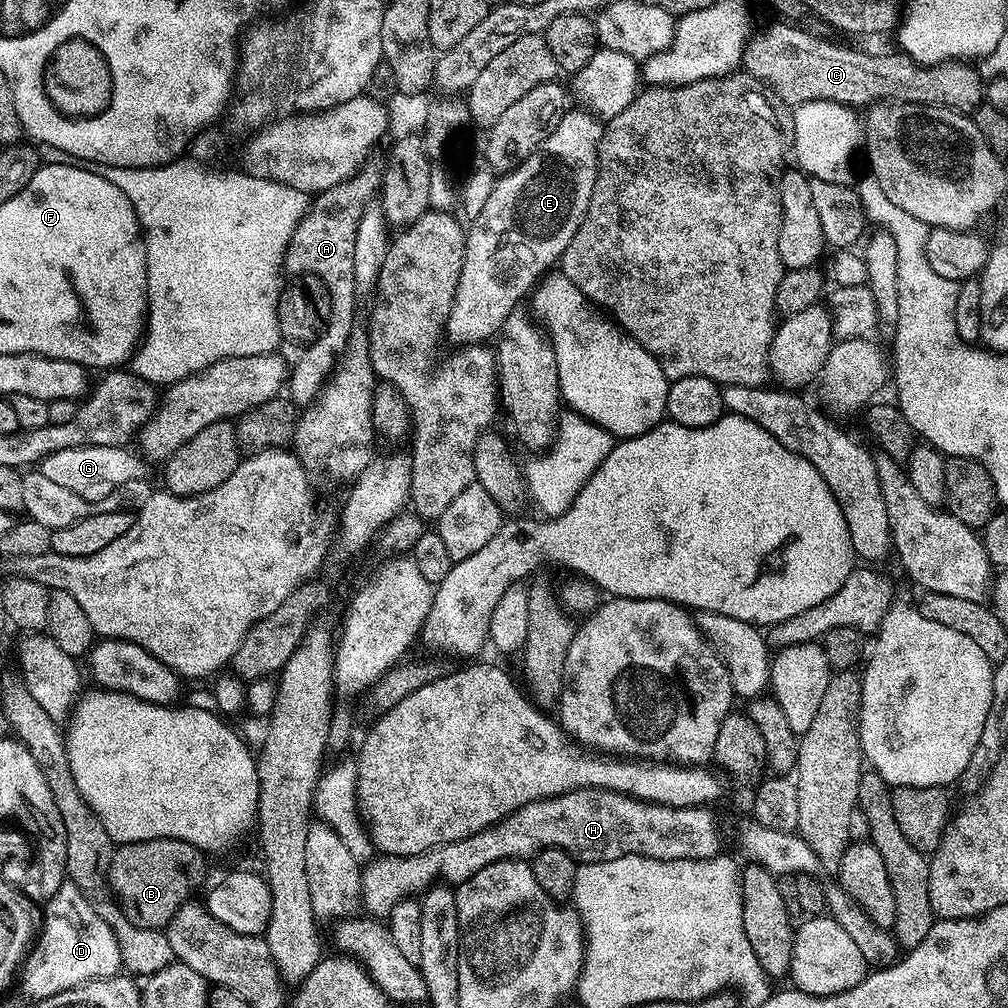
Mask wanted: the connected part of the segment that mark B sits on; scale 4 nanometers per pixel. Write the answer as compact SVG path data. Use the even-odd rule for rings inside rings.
M178 838L121 844L112 854L107 887L134 926L164 930L192 895L205 887L208 864L204 860L205 853Z

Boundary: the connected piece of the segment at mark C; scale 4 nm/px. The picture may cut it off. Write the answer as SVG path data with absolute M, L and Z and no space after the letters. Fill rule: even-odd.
M779 23L762 29L749 39L744 47L742 68L767 84L776 97L789 106L825 100L864 110L881 102L895 102L953 108L955 112L968 114L985 99L985 85L975 67L921 66L903 54L871 56L868 52L855 52L832 40L803 32L793 23ZM964 80L978 83L973 86L972 93L968 93Z

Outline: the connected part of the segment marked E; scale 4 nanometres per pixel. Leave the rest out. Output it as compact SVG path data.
M565 111L554 134L544 140L542 152L548 156L527 156L517 168L503 173L497 179L494 190L490 190L490 198L486 198L482 214L478 214L467 225L462 274L447 327L447 335L458 340L459 345L471 346L488 342L488 339L491 341L504 327L506 318L510 318L510 314L521 307L520 299L535 286L536 279L551 264L553 267L559 261L566 246L570 246L570 238L574 238L574 234L578 234L578 226L582 226L584 215L590 206L590 194L594 194L604 124L591 111L572 111Z

